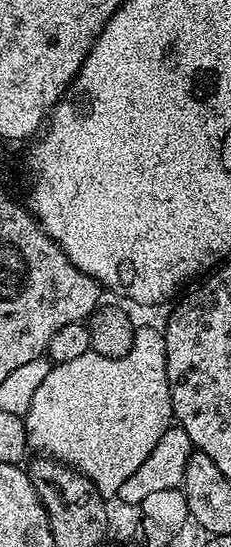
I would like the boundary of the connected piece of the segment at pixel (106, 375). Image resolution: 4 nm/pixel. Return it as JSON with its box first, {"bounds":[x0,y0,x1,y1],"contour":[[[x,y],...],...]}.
{"bounds":[22,326,173,497],"contour":[[[137,326],[130,351],[117,360],[88,350],[75,359],[53,364],[22,418],[28,446],[33,452],[52,455],[60,460],[57,462],[86,474],[105,497],[115,496],[157,446],[173,420],[163,332],[158,327]]]}

